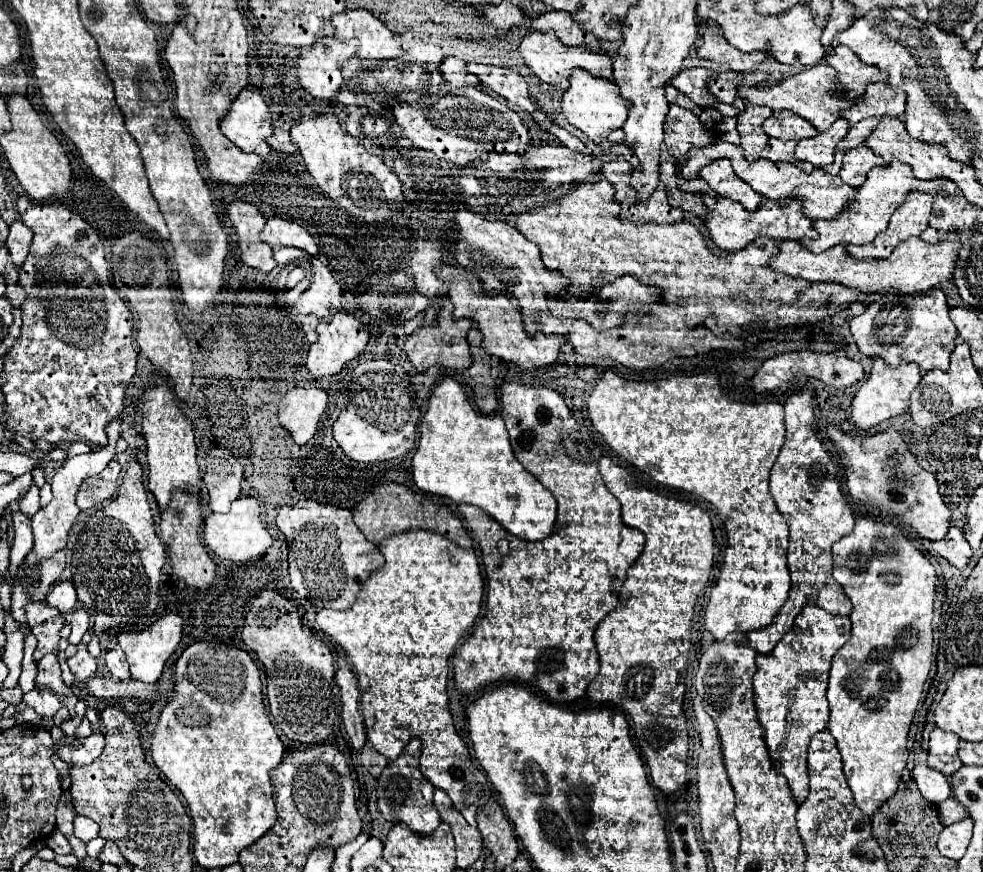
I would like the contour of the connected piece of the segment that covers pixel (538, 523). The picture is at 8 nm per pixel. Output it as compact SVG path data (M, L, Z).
M445 377L435 387L419 432L419 445L413 455L413 481L421 491L447 497L453 503L475 505L523 541L539 541L551 535L557 519L555 497L515 459L503 419L499 415L479 415L467 401L462 386L451 377Z

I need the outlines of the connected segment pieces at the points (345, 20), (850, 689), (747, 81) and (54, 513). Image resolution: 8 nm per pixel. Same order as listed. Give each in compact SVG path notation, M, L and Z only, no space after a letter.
M365 9L337 13L331 21L335 25L335 35L341 41L359 41L359 57L363 59L395 59L403 55L401 39Z
M857 519L851 535L833 545L833 579L841 583L845 595L853 603L853 613L849 615L853 629L851 639L831 661L827 689L831 705L829 731L837 741L837 749L843 759L843 773L853 791L853 799L863 815L871 817L897 793L901 773L907 763L907 733L933 663L931 619L937 575L929 559L913 547L895 525Z
M731 69L723 71L723 73L717 73L713 79L709 79L709 91L723 103L733 103L735 99L735 93L737 93L737 85L759 85L761 81L767 79L767 73L765 71L755 71L755 73L745 73L745 75L739 75Z
M113 421L113 423L105 429L105 433L111 435L111 441L107 443L107 447L105 447L103 451L99 451L99 453L91 451L91 453L85 453L85 455L67 457L67 459L63 461L63 465L57 469L57 473L53 475L53 479L51 479L51 489L53 489L53 499L51 499L51 503L31 517L33 535L35 535L35 545L33 545L31 553L27 555L27 563L29 563L31 567L37 565L39 559L51 557L55 551L59 551L59 549L65 547L69 529L71 529L71 525L75 523L75 519L77 519L77 515L79 515L79 507L75 505L75 493L77 493L81 481L87 479L87 477L99 475L99 473L109 465L109 461L115 457L115 443L117 443L119 433L121 433L121 421Z

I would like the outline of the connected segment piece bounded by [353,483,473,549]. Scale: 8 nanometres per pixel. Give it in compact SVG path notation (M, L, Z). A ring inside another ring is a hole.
M387 483L387 485L379 487L373 495L365 497L355 507L353 519L355 519L355 525L363 531L363 535L375 545L379 545L383 539L387 539L391 535L399 535L399 533L407 533L407 531L415 531L415 529L425 529L425 531L433 531L433 533L447 537L449 541L453 541L455 545L459 545L463 549L473 547L473 541L471 541L469 533L465 531L461 519L455 517L455 513L441 499L425 497L423 493L415 493L399 483Z

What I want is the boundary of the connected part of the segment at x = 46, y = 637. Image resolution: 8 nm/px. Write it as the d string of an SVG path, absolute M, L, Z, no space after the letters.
M57 615L37 627L31 629L31 633L37 637L37 649L33 653L33 659L35 661L41 661L43 655L47 653L57 653L59 651L59 631L63 629L65 625L65 617L63 615Z

